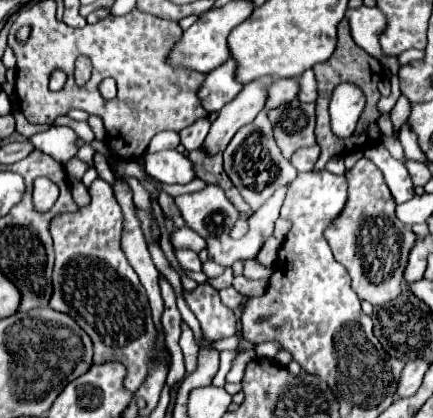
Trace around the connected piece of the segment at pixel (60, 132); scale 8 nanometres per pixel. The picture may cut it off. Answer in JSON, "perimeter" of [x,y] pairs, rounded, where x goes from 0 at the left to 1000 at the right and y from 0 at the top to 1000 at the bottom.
{"perimeter":[[[120,301],[97,321],[79,321],[69,330],[79,354],[111,364],[111,373],[152,392],[176,368],[176,316],[157,301]]]}

